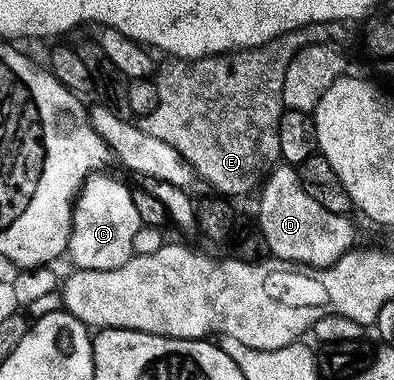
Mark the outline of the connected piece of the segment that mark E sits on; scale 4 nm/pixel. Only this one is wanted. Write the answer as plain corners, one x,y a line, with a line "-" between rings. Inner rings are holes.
321,21
320,23
312,23
311,25
305,25
299,29
288,31
284,35
277,37
275,41
269,41
267,45
261,45
260,47
239,49
233,53
218,53
215,57
201,57
195,61
184,61
181,59
167,60
164,95
159,96
158,102
156,103
156,111
152,111
146,117
141,118
141,127
148,135
156,135
156,139
161,139
164,143
168,143
168,147
176,147
176,151
193,167
195,174
197,174
201,180
203,177
203,179
214,188
211,190
213,190
215,194
221,195
223,198
227,199
242,197
245,193
250,192
253,194
255,190
263,184
264,178
269,174
270,170
275,168
280,161
280,119
284,112
281,91
283,90
284,77
288,63
291,63
293,57
306,45
331,43
331,45
339,47
345,46
345,41
350,37
350,33
346,29
349,28
341,21

